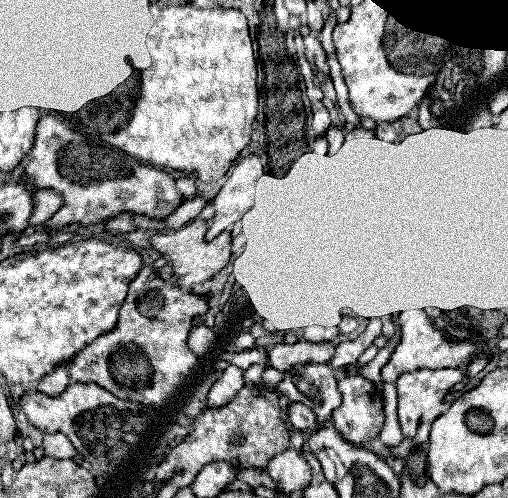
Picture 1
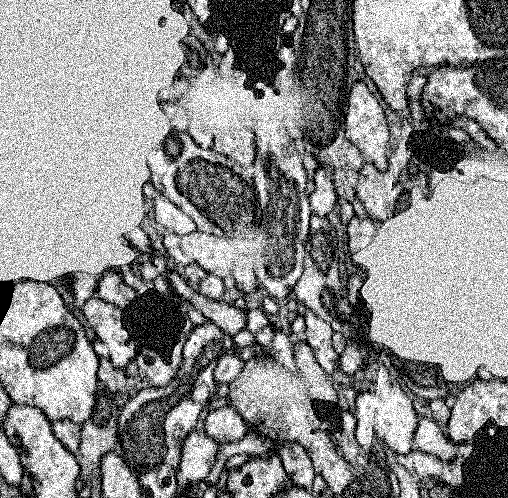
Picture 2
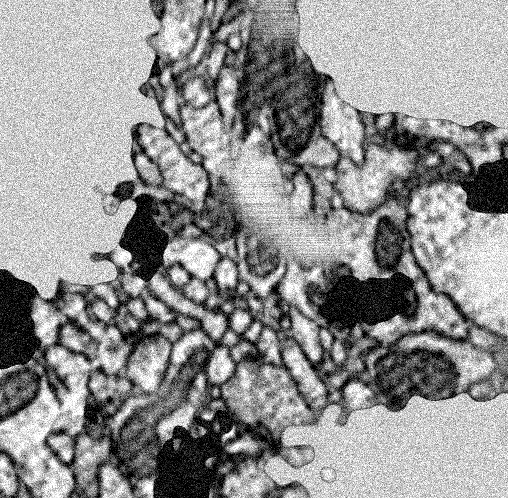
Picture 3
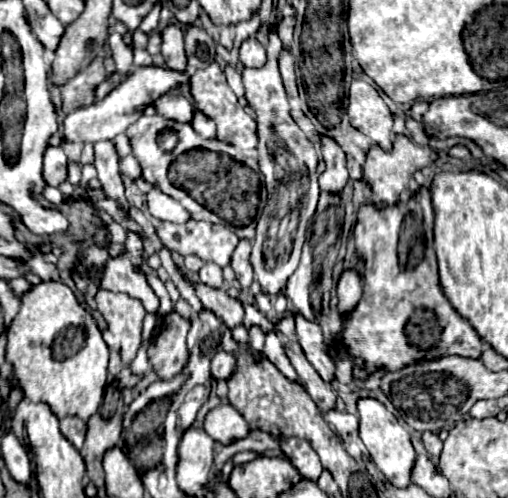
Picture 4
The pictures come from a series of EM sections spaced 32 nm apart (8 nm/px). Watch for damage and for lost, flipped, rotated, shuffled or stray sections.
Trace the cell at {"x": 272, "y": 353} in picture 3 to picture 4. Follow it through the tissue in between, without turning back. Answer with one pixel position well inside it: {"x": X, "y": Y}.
{"x": 274, "y": 351}

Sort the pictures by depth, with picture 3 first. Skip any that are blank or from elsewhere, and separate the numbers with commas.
3, 2, 4, 1

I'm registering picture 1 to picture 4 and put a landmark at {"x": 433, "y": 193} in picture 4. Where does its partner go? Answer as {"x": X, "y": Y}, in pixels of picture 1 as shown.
{"x": 135, "y": 269}

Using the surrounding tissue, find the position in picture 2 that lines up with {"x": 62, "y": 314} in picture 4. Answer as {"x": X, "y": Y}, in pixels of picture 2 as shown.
{"x": 43, "y": 318}

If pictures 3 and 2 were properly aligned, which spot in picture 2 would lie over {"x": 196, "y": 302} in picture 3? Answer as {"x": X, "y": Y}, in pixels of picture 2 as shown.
{"x": 211, "y": 299}

